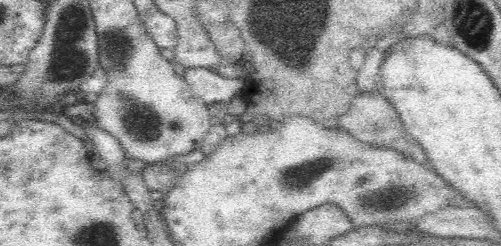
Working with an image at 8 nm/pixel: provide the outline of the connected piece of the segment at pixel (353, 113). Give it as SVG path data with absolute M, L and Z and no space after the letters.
M376 89L370 93L360 92L356 97L351 99L348 111L338 118L338 127L353 135L358 141L374 145L374 147L386 147L392 149L426 165L429 163L426 152L422 146L417 143L403 126L398 112L390 105L390 102L381 94L380 89Z

